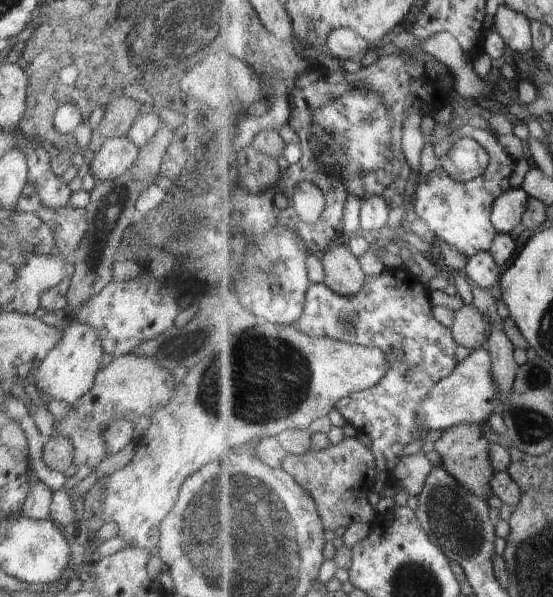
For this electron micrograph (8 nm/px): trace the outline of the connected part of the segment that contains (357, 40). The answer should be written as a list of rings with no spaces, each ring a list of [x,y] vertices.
[[[351,29],[336,30],[328,38],[328,47],[340,62],[347,63],[351,60],[357,62],[361,68],[371,66],[380,59],[370,44]]]

